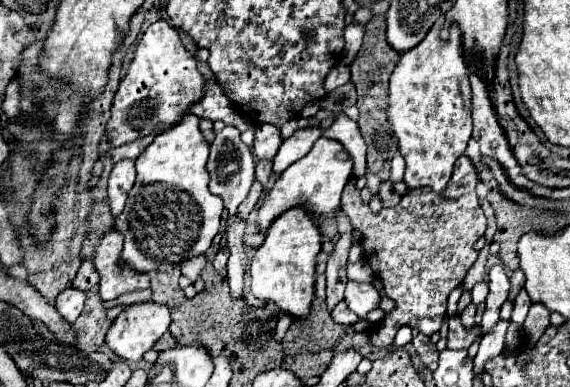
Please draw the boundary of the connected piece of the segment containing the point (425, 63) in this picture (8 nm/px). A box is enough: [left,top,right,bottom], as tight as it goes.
[388,17,472,193]

